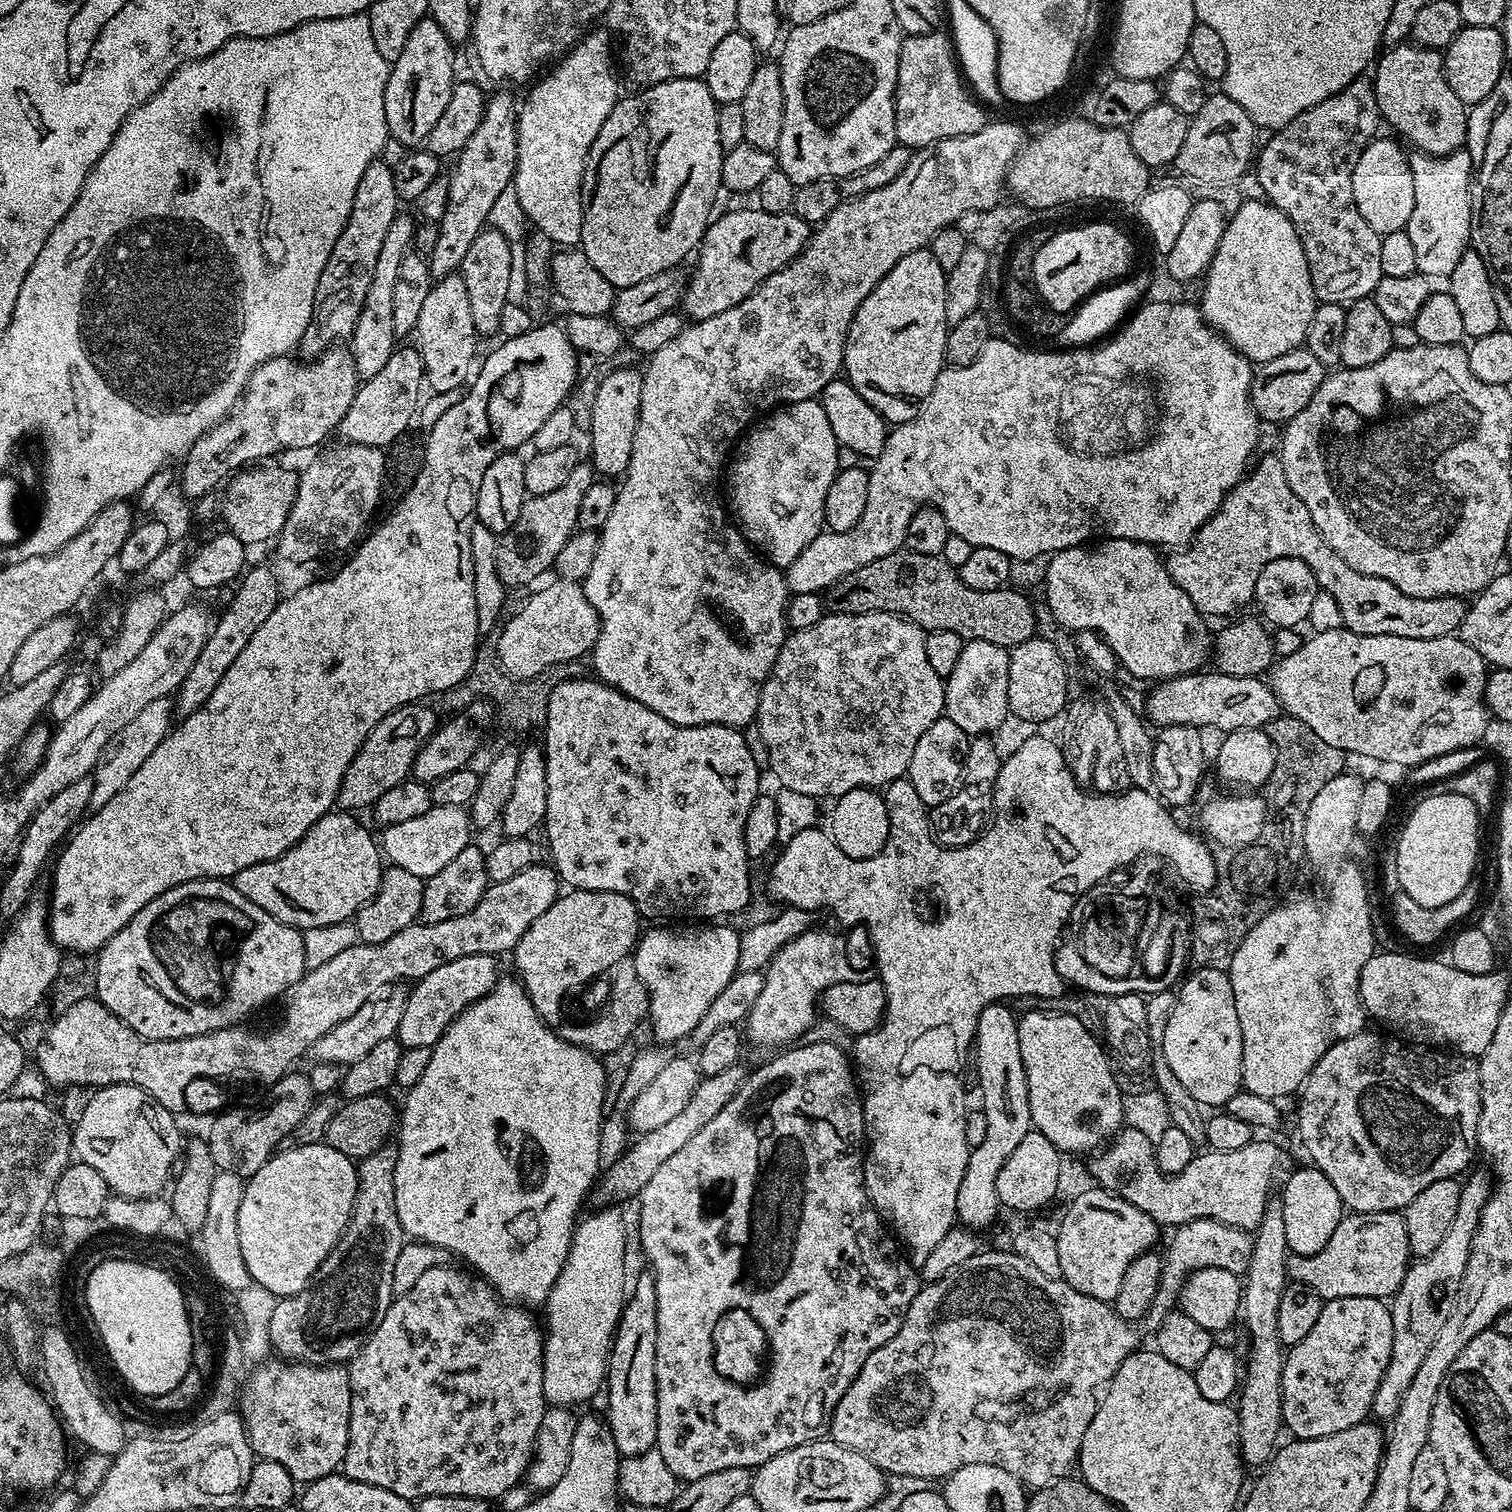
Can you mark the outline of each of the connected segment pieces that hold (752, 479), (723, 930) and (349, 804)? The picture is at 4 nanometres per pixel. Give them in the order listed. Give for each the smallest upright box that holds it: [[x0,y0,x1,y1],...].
[[726,398,840,570],[634,922,741,1041],[336,702,438,810]]

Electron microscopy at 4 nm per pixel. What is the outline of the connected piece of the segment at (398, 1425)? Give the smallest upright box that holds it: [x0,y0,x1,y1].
[342,1267,546,1502]

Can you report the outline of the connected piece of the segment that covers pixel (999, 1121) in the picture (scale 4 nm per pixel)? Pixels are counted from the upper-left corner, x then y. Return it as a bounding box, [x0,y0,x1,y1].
[956,1002,1033,1230]

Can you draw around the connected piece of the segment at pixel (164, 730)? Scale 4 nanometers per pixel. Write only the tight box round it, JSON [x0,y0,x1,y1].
[90,696,173,809]

